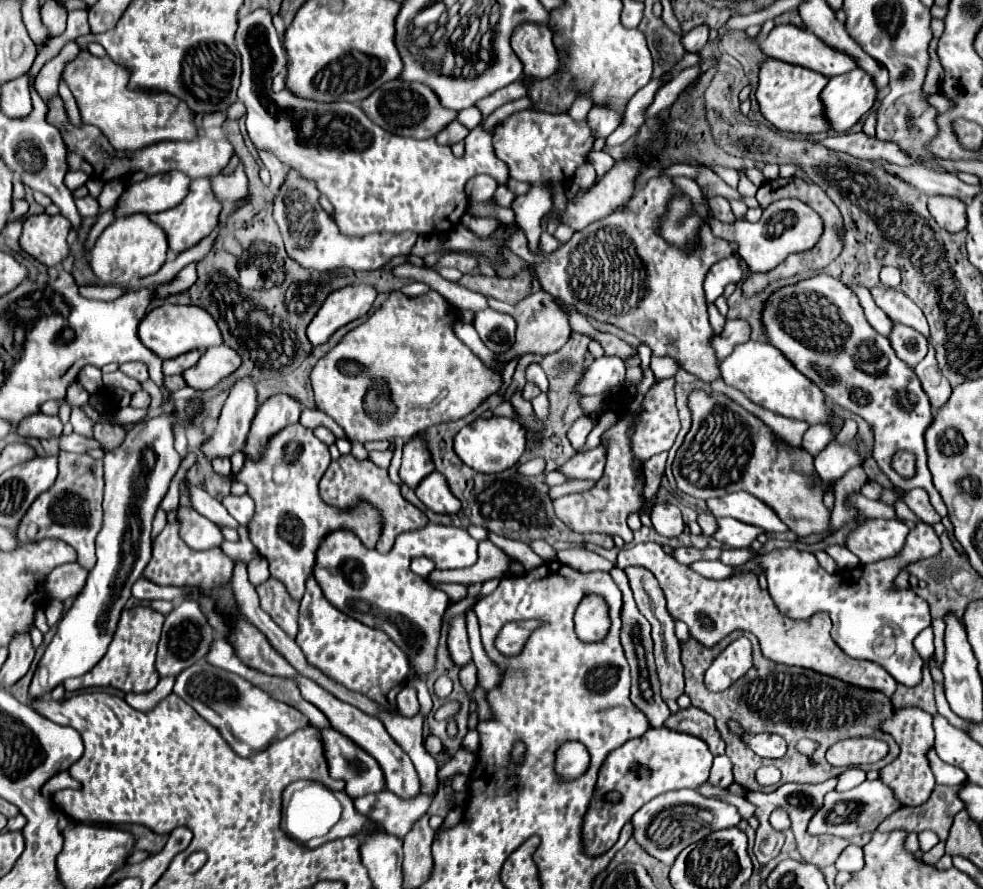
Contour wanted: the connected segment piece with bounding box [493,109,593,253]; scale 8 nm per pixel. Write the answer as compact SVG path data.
M531 109L513 113L499 125L493 133L493 147L499 159L509 165L511 179L531 183L531 191L523 197L517 197L511 205L517 217L517 225L523 229L531 253L543 253L539 249L541 237L541 217L553 209L553 199L547 185L569 181L579 165L587 161L587 153L593 145L593 135L587 123L575 123L567 113L547 115Z

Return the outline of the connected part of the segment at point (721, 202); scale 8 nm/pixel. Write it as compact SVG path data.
M711 197L709 205L711 205L711 211L713 211L715 219L719 219L719 221L735 221L735 215L733 215L733 211L729 207L729 201L725 197Z

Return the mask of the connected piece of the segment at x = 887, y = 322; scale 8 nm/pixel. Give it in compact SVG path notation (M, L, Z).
M851 287L851 289L857 293L857 297L859 297L863 309L865 309L865 317L869 319L869 323L871 323L881 335L889 337L891 331L893 331L893 321L887 317L887 313L883 313L883 309L879 309L879 307L875 305L875 301L873 301L869 289L865 289L865 287Z

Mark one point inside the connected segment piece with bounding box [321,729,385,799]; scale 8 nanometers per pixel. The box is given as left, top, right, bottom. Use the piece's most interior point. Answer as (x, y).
(347, 761)

